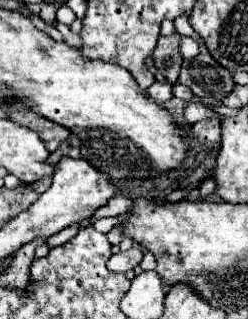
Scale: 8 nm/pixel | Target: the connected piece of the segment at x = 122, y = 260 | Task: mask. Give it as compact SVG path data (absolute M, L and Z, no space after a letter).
M133 245L129 251L119 251L115 255L111 255L111 259L107 261L107 267L111 271L121 271L127 273L129 269L133 269L135 265L139 265L143 259L143 249L139 245Z

